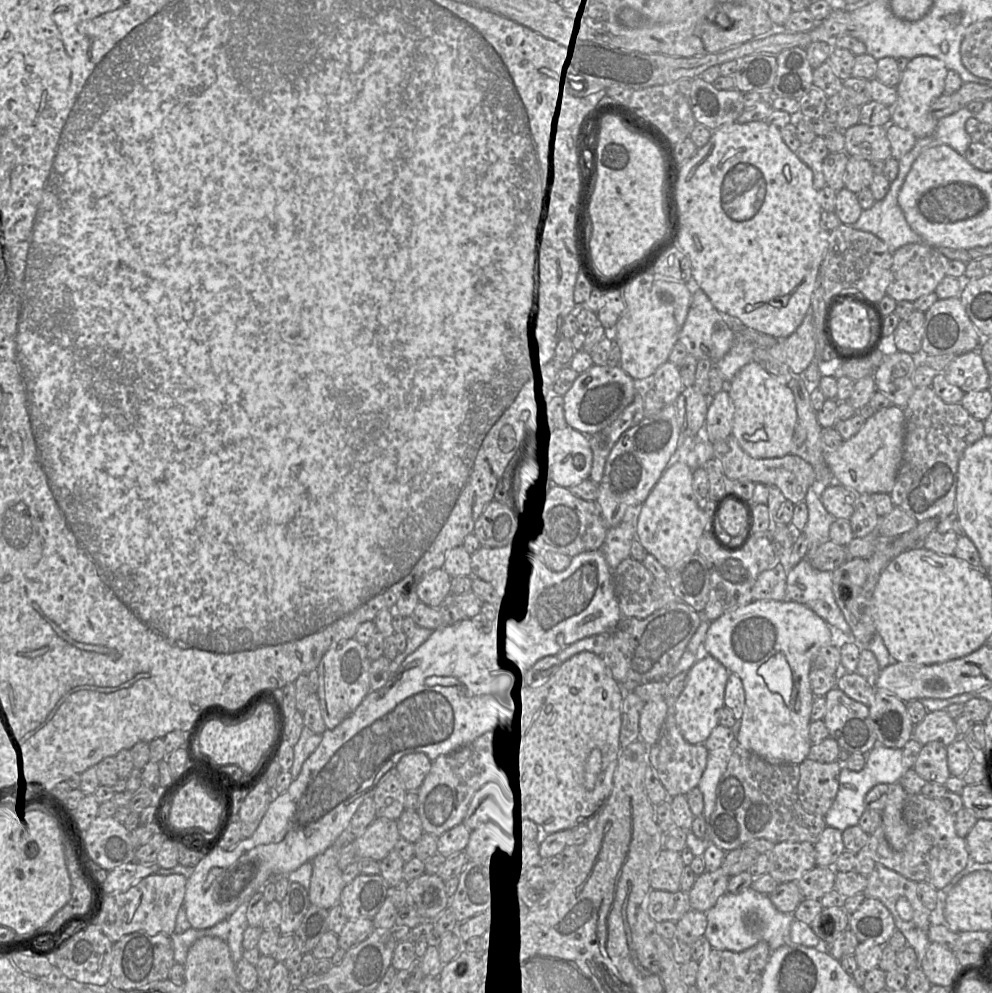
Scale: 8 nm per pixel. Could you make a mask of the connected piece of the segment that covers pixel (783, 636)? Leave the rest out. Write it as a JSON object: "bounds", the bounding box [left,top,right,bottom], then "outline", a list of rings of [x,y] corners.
{"bounds":[704,600,832,765],"outline":[[[757,600],[725,612],[711,621],[704,647],[731,674],[738,675],[743,683],[745,706],[739,720],[736,743],[747,748],[772,764],[799,765],[808,758],[813,743],[810,739],[814,693],[809,674],[820,648],[832,645],[828,623],[804,604],[790,600]]]}

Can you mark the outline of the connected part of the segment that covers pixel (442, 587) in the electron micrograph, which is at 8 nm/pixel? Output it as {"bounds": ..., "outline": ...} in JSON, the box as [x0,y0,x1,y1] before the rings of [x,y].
{"bounds":[408,568,450,608],"outline":[[[440,568],[418,579],[408,592],[416,595],[417,605],[435,608],[448,596],[450,583],[450,577]]]}

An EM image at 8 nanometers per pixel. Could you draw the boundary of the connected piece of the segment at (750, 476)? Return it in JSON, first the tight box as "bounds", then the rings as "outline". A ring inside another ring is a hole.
{"bounds":[712,436,816,504],"outline":[[[732,436],[714,442],[712,445],[713,457],[721,462],[724,474],[729,482],[749,480],[755,484],[764,484],[767,487],[775,486],[789,501],[799,504],[805,500],[809,488],[816,481],[814,468],[798,455],[789,454],[779,458],[765,459],[753,458],[743,451],[737,440]]]}

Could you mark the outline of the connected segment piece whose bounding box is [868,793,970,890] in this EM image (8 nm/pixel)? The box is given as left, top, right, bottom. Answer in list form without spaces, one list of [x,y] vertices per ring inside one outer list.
[[[921,793],[907,795],[902,809],[902,816],[909,828],[908,840],[903,850],[895,850],[886,840],[883,830],[883,819],[880,828],[870,835],[868,849],[870,857],[886,868],[893,870],[905,878],[915,882],[925,882],[939,890],[949,884],[952,879],[961,872],[970,862],[970,856],[966,846],[965,838],[960,837],[955,830],[954,815],[948,813],[935,799],[925,797]]]

